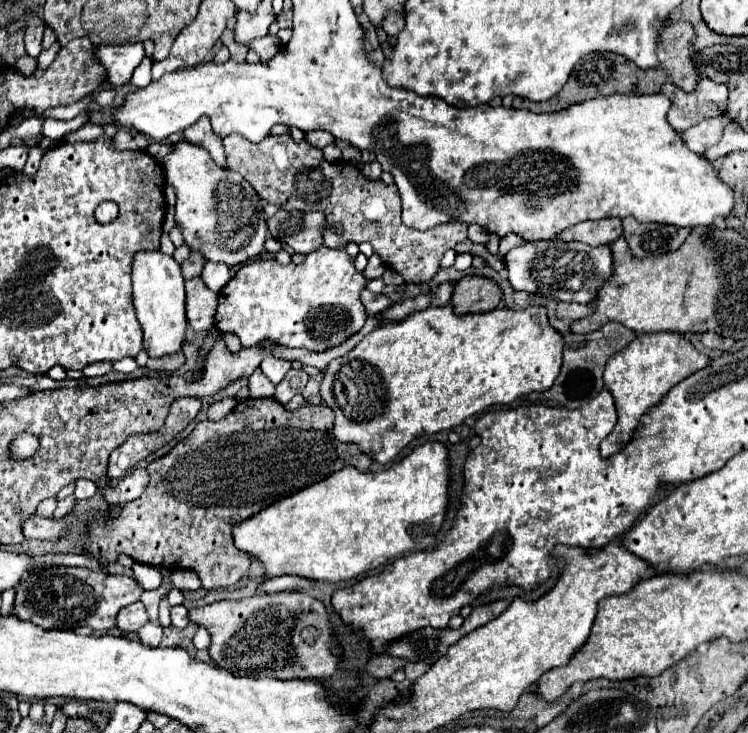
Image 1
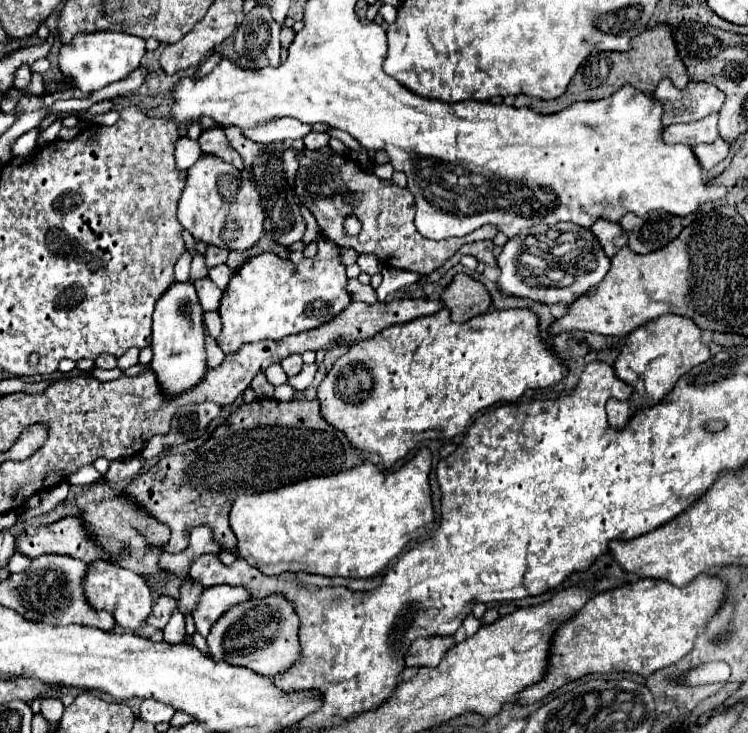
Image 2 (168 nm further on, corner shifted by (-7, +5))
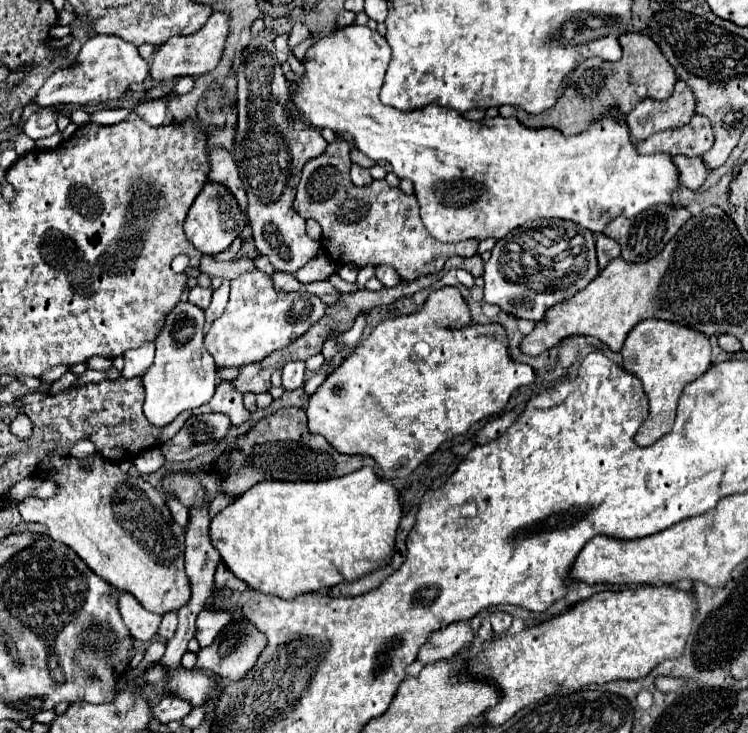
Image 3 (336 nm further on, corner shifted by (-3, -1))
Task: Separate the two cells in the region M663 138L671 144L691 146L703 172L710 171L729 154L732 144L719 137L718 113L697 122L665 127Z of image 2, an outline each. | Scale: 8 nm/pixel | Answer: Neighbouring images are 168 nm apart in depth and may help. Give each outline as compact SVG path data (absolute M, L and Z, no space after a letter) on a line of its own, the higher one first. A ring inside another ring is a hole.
M718 113L705 116L697 122L675 124L665 127L663 138L671 144L695 147L714 142L719 137Z
M717 137L714 142L702 143L692 149L703 168L703 172L708 172L726 158L731 146L730 142L725 141L722 137Z

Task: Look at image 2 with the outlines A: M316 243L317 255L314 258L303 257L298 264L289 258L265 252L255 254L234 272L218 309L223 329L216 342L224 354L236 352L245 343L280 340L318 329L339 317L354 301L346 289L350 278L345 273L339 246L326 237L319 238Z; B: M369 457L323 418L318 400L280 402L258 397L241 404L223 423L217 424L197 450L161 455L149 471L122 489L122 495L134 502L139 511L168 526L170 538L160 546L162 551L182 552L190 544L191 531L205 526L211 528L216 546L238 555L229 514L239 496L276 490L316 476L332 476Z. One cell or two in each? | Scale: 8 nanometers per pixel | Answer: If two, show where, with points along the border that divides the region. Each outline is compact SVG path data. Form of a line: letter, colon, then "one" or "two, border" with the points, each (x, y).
A: one
B: one

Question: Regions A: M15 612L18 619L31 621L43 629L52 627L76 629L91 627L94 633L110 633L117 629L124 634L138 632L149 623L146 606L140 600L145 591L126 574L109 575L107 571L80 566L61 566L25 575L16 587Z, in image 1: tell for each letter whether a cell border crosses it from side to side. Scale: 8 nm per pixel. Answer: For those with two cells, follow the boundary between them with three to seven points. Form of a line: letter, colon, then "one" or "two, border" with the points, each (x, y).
A: two, border (138, 600), (125, 606), (117, 614), (115, 618), (116, 628)

